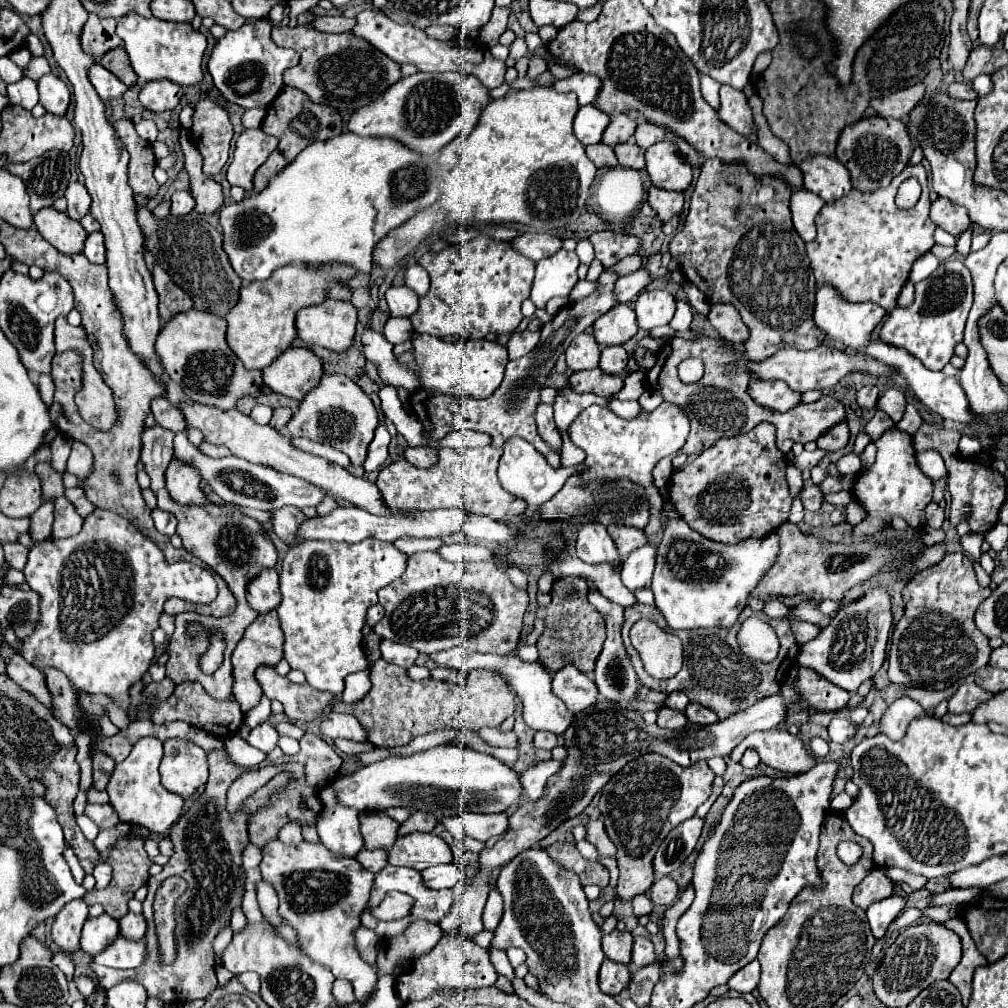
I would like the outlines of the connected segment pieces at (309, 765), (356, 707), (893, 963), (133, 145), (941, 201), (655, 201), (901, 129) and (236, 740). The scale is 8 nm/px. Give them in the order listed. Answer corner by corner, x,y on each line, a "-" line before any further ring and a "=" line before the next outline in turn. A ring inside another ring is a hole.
304,733
304,737
300,739
300,747
300,753
286,756
285,759
302,763
306,781
310,781
312,787
322,789
338,775
338,769
342,765
340,755
322,737
312,733
=
378,659
372,669
372,691
358,703
334,703
334,711
352,713
368,731
368,741
376,747
398,747
406,745
416,735
424,735
438,729
470,729
498,727
508,715
514,713
516,697
506,683
500,683
490,671
472,671
464,685
454,685
438,679
412,681
406,669
=
928,921
910,925
898,939
886,949
886,955
872,977
874,993
886,1007
906,1007
922,989
930,983
948,979
952,969
960,963
962,943
960,937
940,923
=
116,121
114,129
124,143
126,151
130,153
128,163
128,179
136,185
136,193
142,193
144,197
152,197
158,191
158,183
152,177
154,171
154,153
152,145
148,141
142,141
134,129
132,121
=
938,197
936,201
932,201
930,219
938,227
942,227
944,231
948,231
952,235
960,235
960,231
966,231
970,227
970,219
968,219
966,209
944,199
944,197
=
658,187
648,189
648,203
662,221
668,221
674,213
680,213
684,207
684,195
678,191
666,191
=
868,117
860,119
854,125
848,125
836,149
836,157
846,165
852,177
852,185
860,191
874,191
890,185
890,181
908,165
912,157
914,145
906,131
906,125
900,119
884,119
884,117
=
232,735
224,741
228,753
230,753
230,759
234,759
238,765
244,765
244,767
256,767
258,763
262,763
266,759
266,753
254,749
248,741
240,739
238,735

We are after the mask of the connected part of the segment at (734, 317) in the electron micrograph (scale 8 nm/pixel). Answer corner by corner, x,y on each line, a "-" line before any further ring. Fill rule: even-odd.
712,305
708,319
710,319
712,327
720,333
720,337
724,341
742,345
750,337
748,327
744,325
744,321
740,319
740,315
738,315
738,311
734,307
728,307
728,305

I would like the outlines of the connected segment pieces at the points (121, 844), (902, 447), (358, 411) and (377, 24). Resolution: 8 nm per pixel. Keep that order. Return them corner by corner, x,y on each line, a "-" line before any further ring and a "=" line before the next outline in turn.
130,825
130,831
128,831
124,837
118,839
118,843
112,847
112,853
110,853
108,859
106,859
106,863
110,863
113,868
110,885
108,885
106,889
102,889
102,891
88,891
88,893
84,895
84,901
86,901
88,905
94,905
94,903
104,905
106,913
108,913
110,917
114,917
114,919
121,919
128,913
128,902
142,885
146,885
146,881
148,881
149,878
148,869
152,867
152,861
150,861
150,857
148,857
146,851
144,851
144,841
146,841
148,835
150,835
150,833
148,833
144,827
140,827
140,825
=
892,427
876,441
876,447
878,447
878,455
874,465
858,473
858,477
852,483
854,499
866,511
866,517
854,527
854,535
872,537
876,533
882,533
890,525
892,517
902,517
914,529
926,527
924,507
932,501
934,483
916,465
916,457
914,457
916,451
912,447
912,437
=
324,375
322,383
318,383
316,389
306,393
306,397
302,399
296,413
292,415
292,419
286,425
290,437
308,437
312,441
328,443
328,445
344,451
352,459
352,465
362,465
366,461
366,449
374,437
376,427
378,427
378,411
372,405
370,397
352,379
348,379
344,375
=
370,9
358,13
352,35
358,39
364,39
376,51
384,53
386,57
390,57
392,61
396,61
400,65
412,63
420,71
458,71
464,75
474,75
488,89
500,87
504,83
504,71
506,71
504,61
494,59
492,53
476,39
454,37
450,41
436,41
436,39
426,37
424,31
416,31
410,25
400,25
400,23
392,21
390,17
386,17
382,11
370,11

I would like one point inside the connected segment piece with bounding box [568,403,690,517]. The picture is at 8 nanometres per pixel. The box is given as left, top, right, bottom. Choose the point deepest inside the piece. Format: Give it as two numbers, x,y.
614,448

